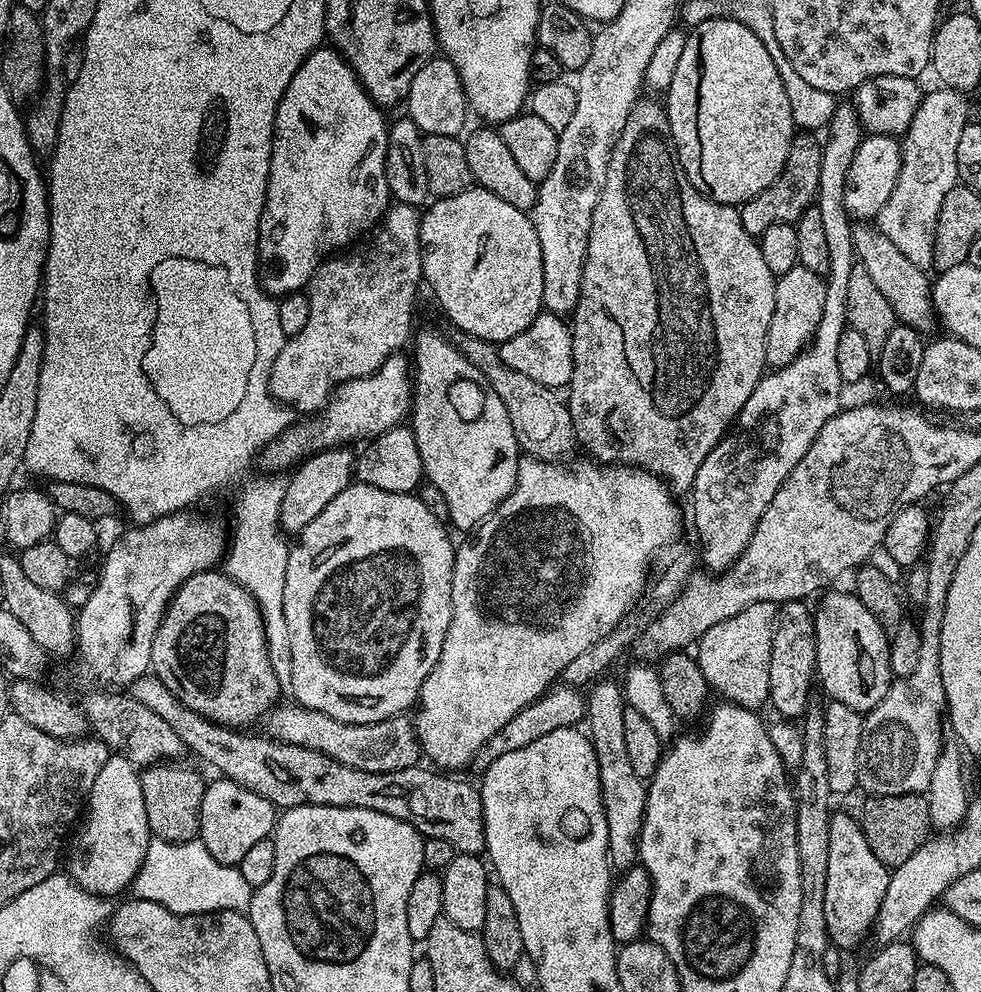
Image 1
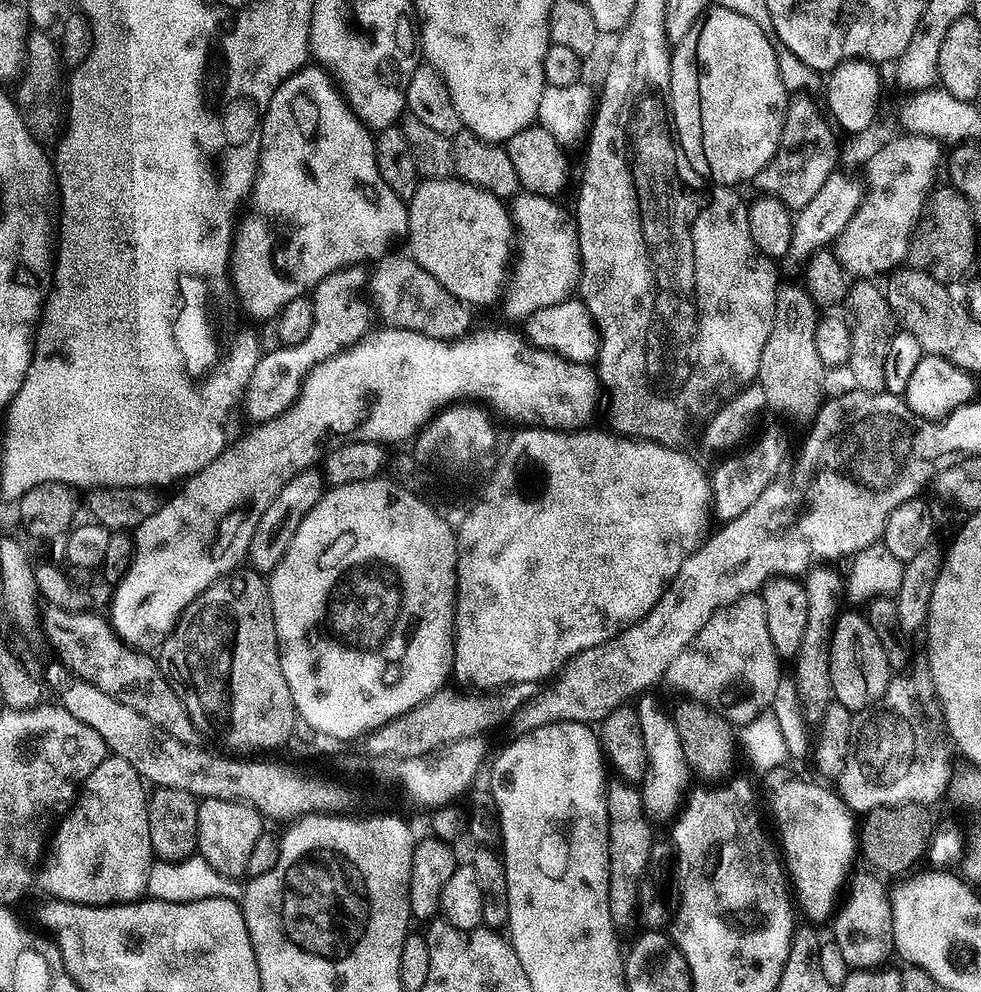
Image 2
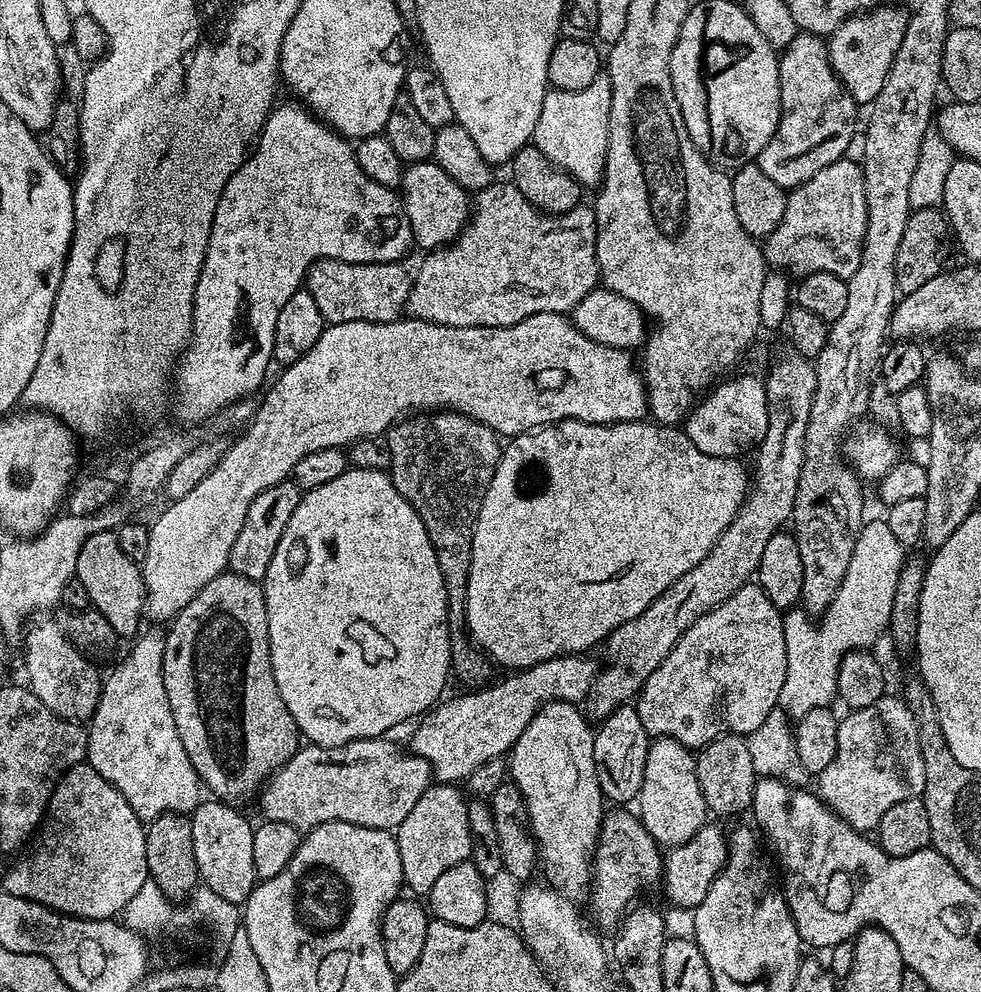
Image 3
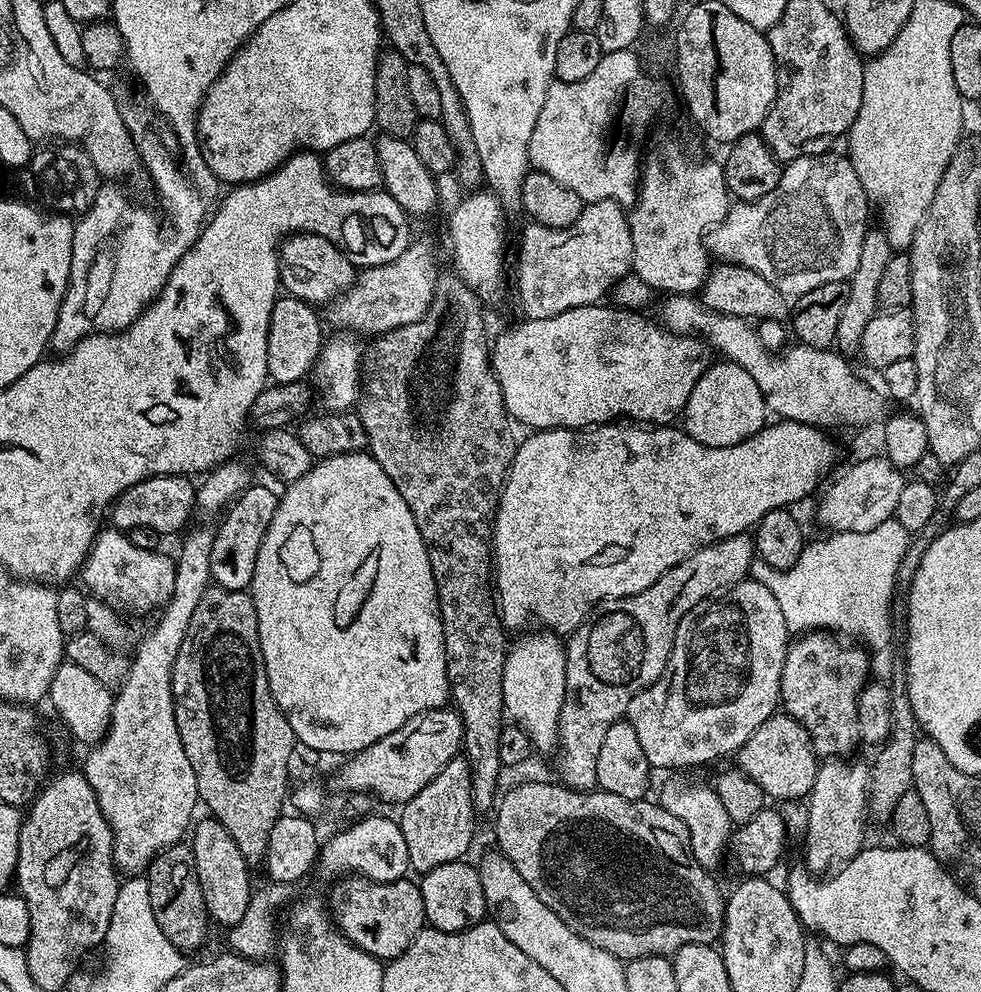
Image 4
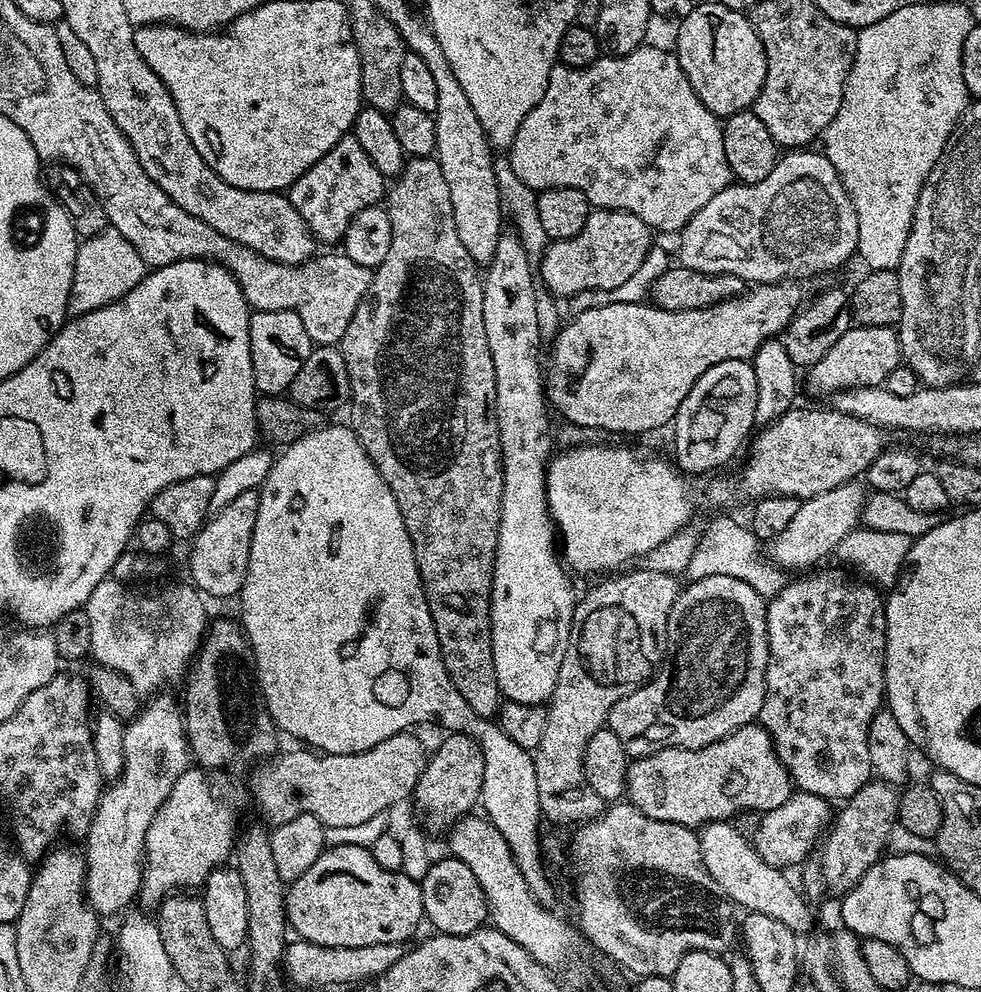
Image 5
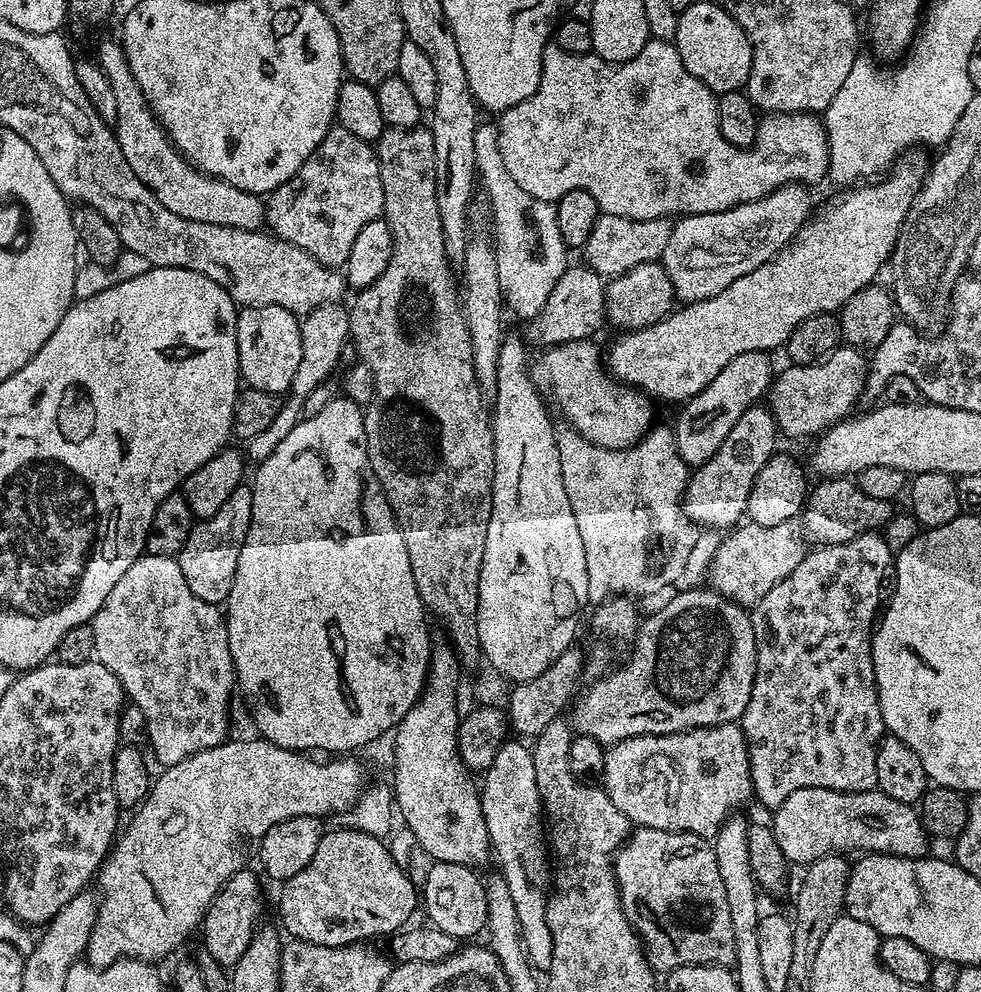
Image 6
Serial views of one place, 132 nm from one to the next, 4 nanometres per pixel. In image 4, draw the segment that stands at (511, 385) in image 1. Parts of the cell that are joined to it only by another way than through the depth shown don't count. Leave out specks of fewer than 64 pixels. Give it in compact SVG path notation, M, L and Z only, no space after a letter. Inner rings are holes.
M297 232L287 237L279 245L278 259L283 291L313 306L324 306L335 300L351 288L358 275L356 265L348 261L343 248L313 232Z

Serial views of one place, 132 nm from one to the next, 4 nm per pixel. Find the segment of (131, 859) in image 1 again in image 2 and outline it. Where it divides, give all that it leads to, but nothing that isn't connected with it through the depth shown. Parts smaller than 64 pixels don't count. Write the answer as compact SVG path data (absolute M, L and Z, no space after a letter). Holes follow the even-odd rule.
M109 754L95 768L94 774L84 780L78 796L51 833L50 843L34 877L38 888L40 884L45 897L75 904L131 904L141 899L148 886L148 872L154 863L148 821L149 793L145 781L126 758Z

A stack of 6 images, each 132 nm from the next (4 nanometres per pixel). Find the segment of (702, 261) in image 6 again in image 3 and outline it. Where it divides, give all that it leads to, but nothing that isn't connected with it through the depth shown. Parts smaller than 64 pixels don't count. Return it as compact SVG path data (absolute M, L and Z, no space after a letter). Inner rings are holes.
M845 158L834 162L830 166L826 166L826 170L818 170L818 174L814 174L814 178L810 178L810 182L806 182L802 186L791 189L787 193L788 201L786 202L786 214L782 214L782 222L778 222L778 226L763 241L764 259L773 269L787 270L789 273L797 272L797 277L803 278L814 274L815 272L825 272L826 274L838 274L842 277L849 277L858 270L858 264L862 262L862 250L864 249L864 235L866 234L866 222L868 215L866 214L866 186L864 185L864 169L859 163L856 164L851 158Z

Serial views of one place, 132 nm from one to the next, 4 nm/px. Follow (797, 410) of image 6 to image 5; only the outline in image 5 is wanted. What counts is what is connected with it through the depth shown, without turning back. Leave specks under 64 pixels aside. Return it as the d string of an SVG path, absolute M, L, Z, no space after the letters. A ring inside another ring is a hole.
M853 326L807 369L808 388L825 398L851 388L879 388L886 374L890 374L890 370L897 368L901 362L900 338L895 327Z

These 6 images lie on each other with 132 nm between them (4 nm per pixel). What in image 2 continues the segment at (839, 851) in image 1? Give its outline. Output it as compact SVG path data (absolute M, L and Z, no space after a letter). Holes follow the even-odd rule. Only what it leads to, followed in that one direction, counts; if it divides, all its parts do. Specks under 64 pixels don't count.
M868 874L872 876L864 876L862 877L854 886L852 890L852 894L848 898L848 902L839 909L839 912L835 915L834 921L836 922L832 926L831 934L834 937L834 940L838 944L840 951L842 952L842 958L845 959L845 962L848 964L849 969L852 970L876 970L879 969L881 966L887 965L889 963L888 955L891 957L894 952L894 934L892 933L892 902L890 899L890 892L889 889L886 887L884 889L885 881L881 879L879 875L876 874Z

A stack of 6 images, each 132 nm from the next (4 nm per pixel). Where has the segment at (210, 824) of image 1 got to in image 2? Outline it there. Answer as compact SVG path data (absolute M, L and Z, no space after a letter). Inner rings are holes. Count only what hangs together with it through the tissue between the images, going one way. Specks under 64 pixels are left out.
M200 800L198 810L198 834L196 846L218 874L229 878L240 878L246 873L246 862L250 862L250 853L254 842L266 831L265 817L257 808L249 804L240 804L236 800Z

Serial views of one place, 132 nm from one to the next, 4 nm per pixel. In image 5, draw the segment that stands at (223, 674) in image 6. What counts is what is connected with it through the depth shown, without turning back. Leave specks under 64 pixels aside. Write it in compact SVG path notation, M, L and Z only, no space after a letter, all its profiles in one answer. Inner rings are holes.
M115 578L98 582L83 610L90 620L91 659L110 670L118 670L118 674L124 674L134 682L136 692L147 694L155 690L156 684L163 682L164 676L168 680L179 681L187 673L192 657L200 649L208 631L210 615L204 609L205 597L191 583L172 584L157 592L135 592L132 588L135 587Z

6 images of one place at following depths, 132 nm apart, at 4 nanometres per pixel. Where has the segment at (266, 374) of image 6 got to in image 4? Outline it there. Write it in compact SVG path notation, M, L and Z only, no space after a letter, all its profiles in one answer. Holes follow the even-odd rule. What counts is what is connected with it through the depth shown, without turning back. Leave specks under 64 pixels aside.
M281 295L270 314L270 330L266 338L266 366L272 384L289 384L304 380L316 367L320 349L326 339L320 333L317 309L296 296Z

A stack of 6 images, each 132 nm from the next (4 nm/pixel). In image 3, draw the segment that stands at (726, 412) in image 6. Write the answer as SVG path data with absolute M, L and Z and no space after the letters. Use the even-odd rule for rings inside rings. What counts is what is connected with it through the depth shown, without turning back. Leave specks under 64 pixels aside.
M759 375L735 376L717 383L686 417L690 442L694 442L702 454L718 458L740 458L743 452L751 453L766 434L768 403L763 379Z

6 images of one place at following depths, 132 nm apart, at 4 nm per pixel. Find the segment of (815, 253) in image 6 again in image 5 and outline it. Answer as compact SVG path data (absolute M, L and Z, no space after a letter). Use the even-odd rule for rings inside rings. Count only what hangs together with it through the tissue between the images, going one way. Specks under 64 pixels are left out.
M792 278L779 280L776 284L752 284L739 296L698 310L671 312L670 310L662 310L651 302L643 302L598 306L596 309L575 313L571 317L573 320L569 324L567 321L551 341L552 353L549 356L547 353L546 356L546 399L555 411L557 408L565 416L563 419L567 423L577 424L579 428L589 430L597 428L600 432L652 432L655 428L662 427L663 424L664 427L671 425L672 421L676 419L678 406L682 406L682 398L686 398L686 394L690 394L694 382L698 382L698 378L702 378L702 374L706 374L706 370L710 370L710 366L727 360L751 361L752 357L756 355L758 346L762 346L762 342L779 337L783 333L786 325L791 322L796 311L802 307L806 300L803 290L796 284L799 283Z

